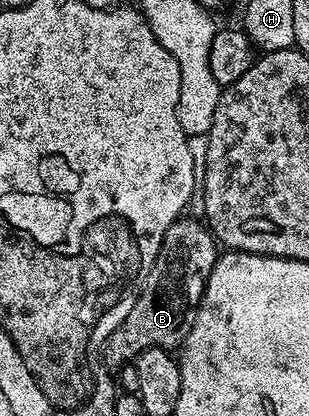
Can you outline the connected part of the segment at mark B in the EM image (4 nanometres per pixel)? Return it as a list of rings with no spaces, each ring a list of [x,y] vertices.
[[[181,217],[170,225],[170,229],[166,229],[158,257],[144,278],[140,296],[134,301],[134,309],[130,309],[124,318],[124,326],[118,334],[108,336],[102,358],[109,368],[121,366],[120,347],[129,357],[135,357],[151,347],[160,347],[163,351],[183,347],[196,310],[200,307],[200,299],[204,296],[208,274],[218,258],[218,244],[212,232],[203,222],[195,223],[188,218]]]

